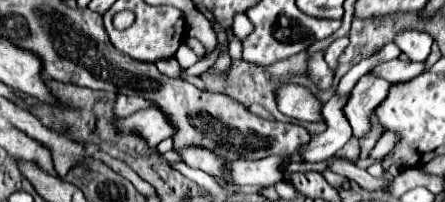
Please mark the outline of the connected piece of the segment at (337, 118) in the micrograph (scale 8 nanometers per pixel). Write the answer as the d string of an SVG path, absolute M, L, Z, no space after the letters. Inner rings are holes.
M330 99L324 105L324 117L326 117L326 125L328 129L320 135L312 135L312 139L302 145L302 149L298 151L298 155L306 161L326 161L330 157L334 157L334 153L338 149L344 147L344 143L352 137L350 131L350 123L346 123L346 117L342 113L346 99Z

